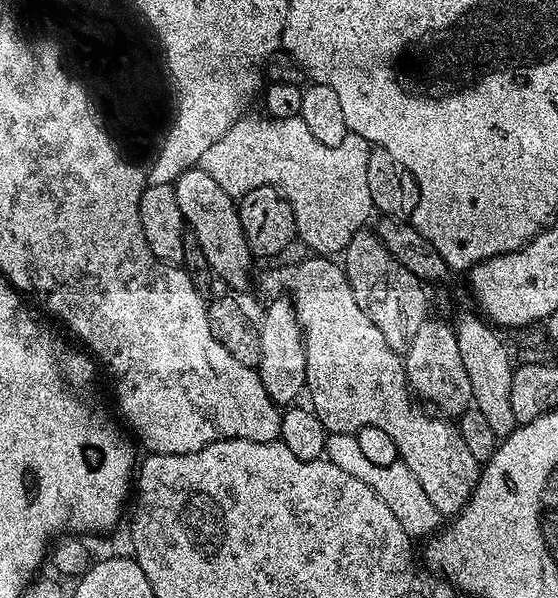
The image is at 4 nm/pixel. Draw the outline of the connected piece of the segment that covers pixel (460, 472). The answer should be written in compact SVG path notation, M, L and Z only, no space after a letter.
M308 256L302 261L295 262L294 265L267 270L261 285L269 295L284 291L292 300L293 310L297 312L297 322L301 324L301 336L305 343L307 359L305 387L313 414L323 423L326 434L355 435L363 427L375 427L391 435L399 460L407 467L411 467L411 475L419 479L423 491L427 491L427 499L435 503L438 513L442 515L460 513L469 504L469 497L475 491L477 480L481 478L482 466L474 455L471 455L470 448L463 441L463 435L452 420L441 415L432 417L429 413L417 413L418 402L405 379L402 354L392 349L387 339L383 339L383 331L379 331L379 327L375 327L375 323L371 323L371 319L363 315L362 308L355 303L354 292L351 291L351 283L348 282L344 268L338 262L336 265L333 262L336 260L328 256Z

